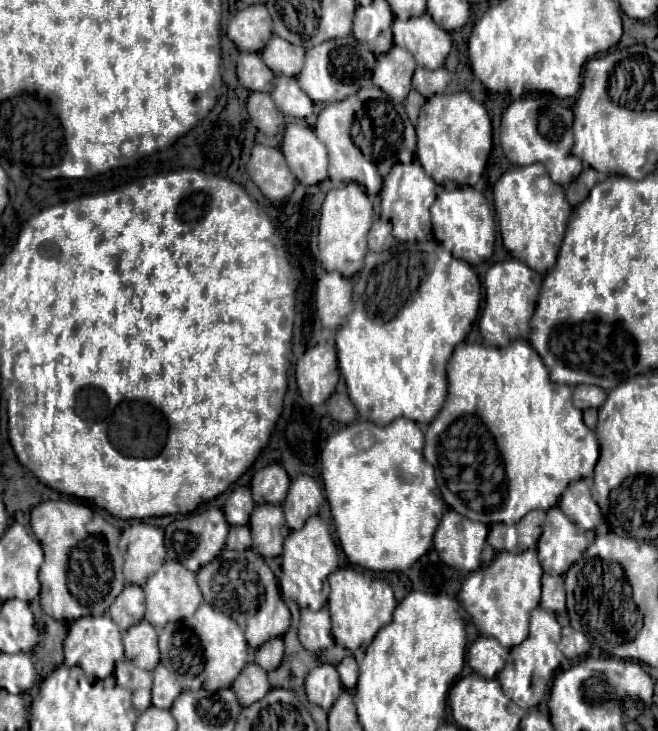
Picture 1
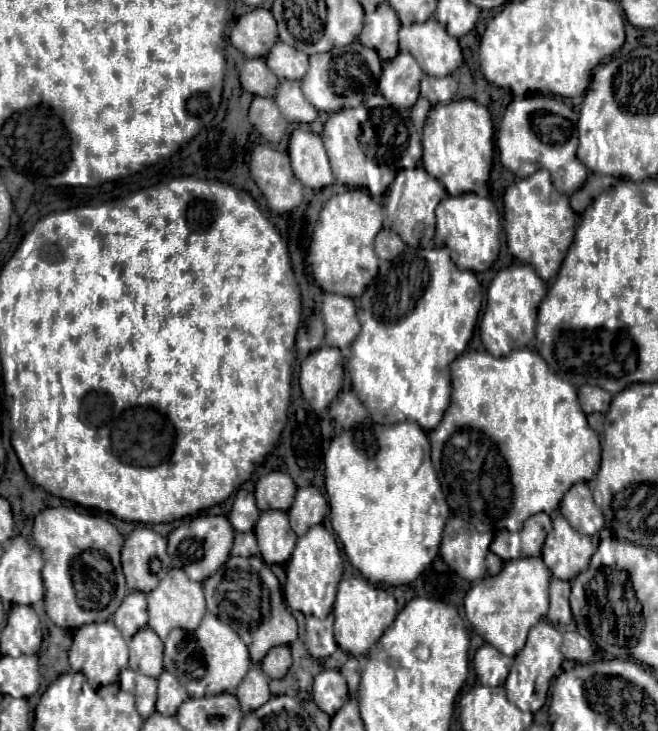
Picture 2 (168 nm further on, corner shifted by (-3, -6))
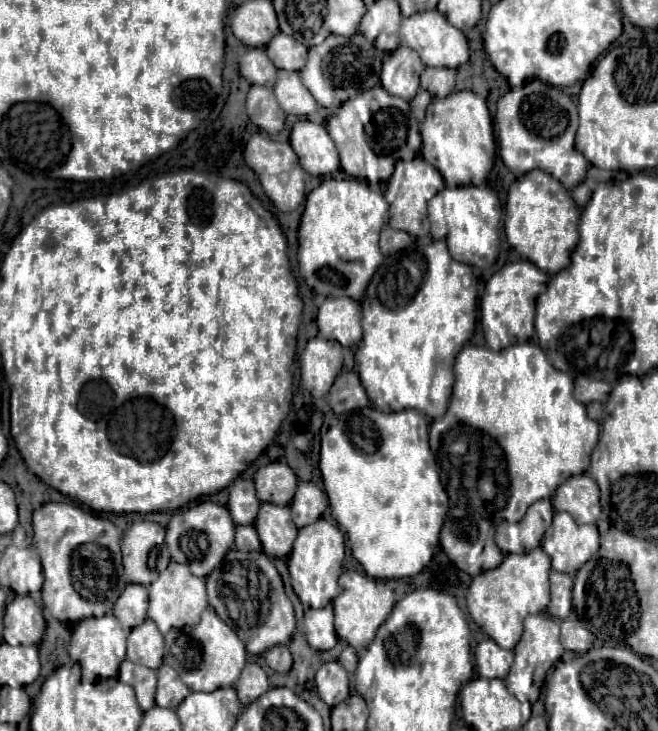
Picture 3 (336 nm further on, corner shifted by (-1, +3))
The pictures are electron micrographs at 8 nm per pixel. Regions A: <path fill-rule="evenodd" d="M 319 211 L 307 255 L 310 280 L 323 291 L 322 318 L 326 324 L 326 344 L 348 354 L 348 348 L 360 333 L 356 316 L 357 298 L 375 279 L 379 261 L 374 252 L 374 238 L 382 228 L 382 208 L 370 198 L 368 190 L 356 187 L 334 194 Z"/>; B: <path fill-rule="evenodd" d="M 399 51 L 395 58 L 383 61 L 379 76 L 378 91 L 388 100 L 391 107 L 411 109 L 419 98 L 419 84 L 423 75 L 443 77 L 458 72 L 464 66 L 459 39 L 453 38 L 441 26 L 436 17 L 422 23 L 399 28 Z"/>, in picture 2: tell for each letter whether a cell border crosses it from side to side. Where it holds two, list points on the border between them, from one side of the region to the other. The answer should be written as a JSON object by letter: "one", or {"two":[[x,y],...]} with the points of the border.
{"A":{"two":[[323,293],[333,290],[336,293],[347,294],[355,300]]},"B":{"two":[[400,52],[409,53],[424,73]]}}

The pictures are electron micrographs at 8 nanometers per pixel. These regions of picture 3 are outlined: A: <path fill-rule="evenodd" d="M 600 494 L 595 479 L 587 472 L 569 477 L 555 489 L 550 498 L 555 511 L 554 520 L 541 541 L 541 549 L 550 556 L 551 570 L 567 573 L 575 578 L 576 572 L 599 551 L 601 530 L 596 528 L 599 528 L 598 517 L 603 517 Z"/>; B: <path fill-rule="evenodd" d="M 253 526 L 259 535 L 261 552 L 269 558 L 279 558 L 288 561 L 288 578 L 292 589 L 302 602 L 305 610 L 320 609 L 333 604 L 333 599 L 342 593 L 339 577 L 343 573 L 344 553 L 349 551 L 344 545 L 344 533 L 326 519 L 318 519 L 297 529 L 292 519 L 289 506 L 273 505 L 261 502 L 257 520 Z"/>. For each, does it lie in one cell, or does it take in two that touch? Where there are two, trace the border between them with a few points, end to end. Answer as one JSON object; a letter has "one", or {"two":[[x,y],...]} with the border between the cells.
{"A":{"two":[[555,512],[565,511],[579,524],[592,522],[597,524]]},"B":{"two":[[298,529],[291,546],[291,551],[285,559]]}}

